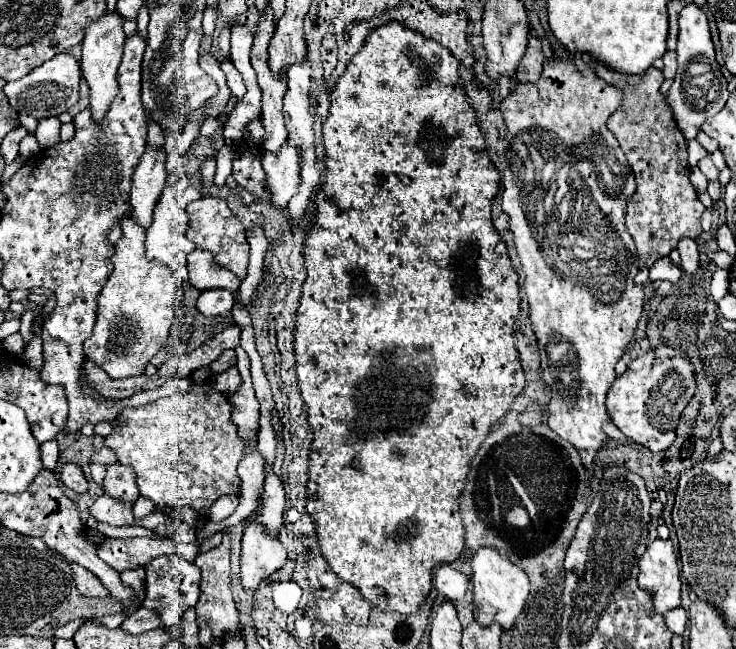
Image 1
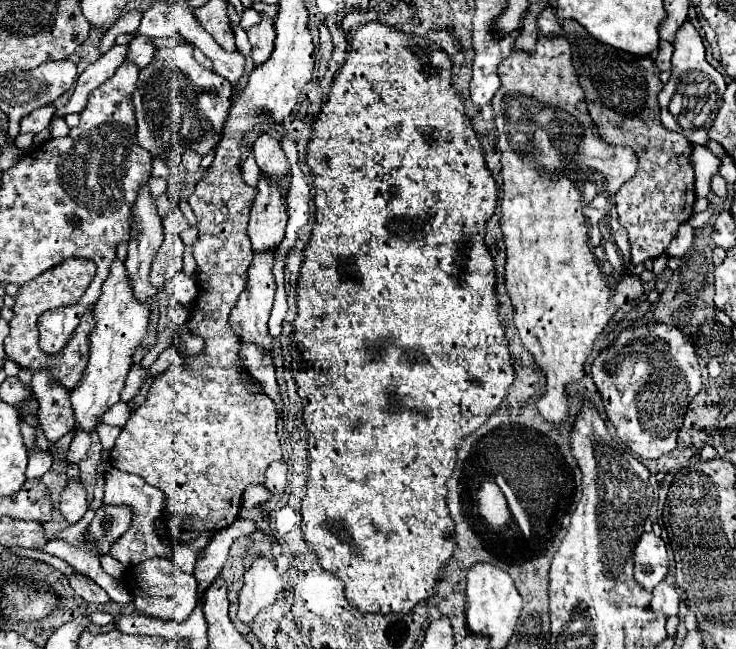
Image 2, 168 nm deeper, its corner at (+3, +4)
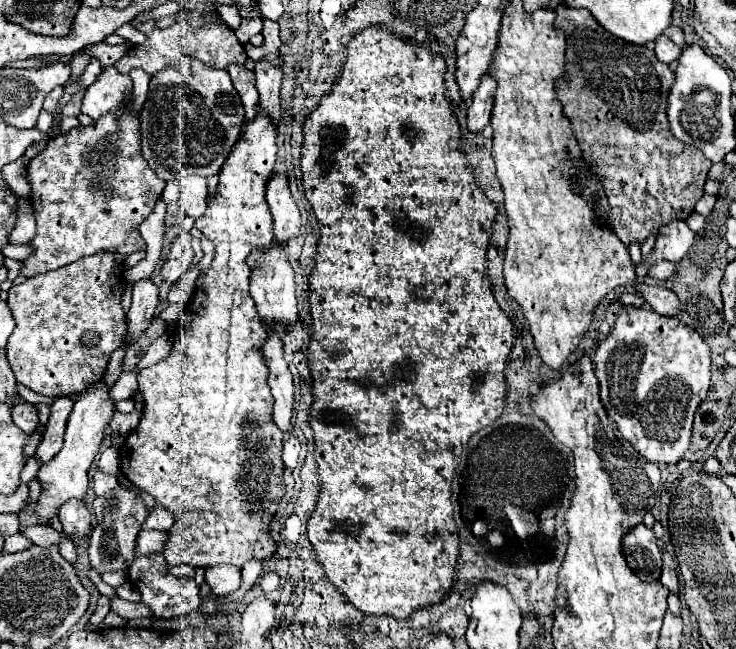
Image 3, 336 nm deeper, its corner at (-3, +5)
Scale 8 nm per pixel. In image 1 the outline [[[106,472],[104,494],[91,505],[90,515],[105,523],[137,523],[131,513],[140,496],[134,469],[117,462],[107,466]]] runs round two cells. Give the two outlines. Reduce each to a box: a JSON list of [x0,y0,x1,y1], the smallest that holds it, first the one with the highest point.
[[102,462,140,504],[89,494,137,523]]

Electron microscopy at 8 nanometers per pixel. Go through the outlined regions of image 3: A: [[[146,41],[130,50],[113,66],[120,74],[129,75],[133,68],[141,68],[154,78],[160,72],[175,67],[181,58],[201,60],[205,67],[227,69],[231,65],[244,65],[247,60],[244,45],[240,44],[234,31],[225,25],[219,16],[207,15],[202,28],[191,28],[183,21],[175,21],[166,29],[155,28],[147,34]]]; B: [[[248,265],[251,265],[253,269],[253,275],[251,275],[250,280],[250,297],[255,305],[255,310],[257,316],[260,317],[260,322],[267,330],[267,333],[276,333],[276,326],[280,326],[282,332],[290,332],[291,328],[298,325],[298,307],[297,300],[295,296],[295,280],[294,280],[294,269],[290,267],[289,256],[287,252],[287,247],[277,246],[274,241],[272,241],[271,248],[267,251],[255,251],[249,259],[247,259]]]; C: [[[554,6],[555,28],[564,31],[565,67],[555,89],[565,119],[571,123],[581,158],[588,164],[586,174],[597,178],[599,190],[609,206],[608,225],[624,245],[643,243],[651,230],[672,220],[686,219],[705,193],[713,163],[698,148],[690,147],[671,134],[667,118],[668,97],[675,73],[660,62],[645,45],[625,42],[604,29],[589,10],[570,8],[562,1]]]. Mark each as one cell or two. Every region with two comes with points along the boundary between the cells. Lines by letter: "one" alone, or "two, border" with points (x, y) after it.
A: one
B: one
C: one

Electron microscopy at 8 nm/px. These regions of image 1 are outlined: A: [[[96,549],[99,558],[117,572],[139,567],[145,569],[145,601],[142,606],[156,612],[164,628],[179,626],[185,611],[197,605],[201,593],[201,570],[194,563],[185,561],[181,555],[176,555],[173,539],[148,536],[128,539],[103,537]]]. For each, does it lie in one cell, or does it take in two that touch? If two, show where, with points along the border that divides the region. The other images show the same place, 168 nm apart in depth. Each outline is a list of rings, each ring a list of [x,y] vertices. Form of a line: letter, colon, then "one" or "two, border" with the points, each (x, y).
A: two, border (175, 554), (155, 556), (144, 568)

